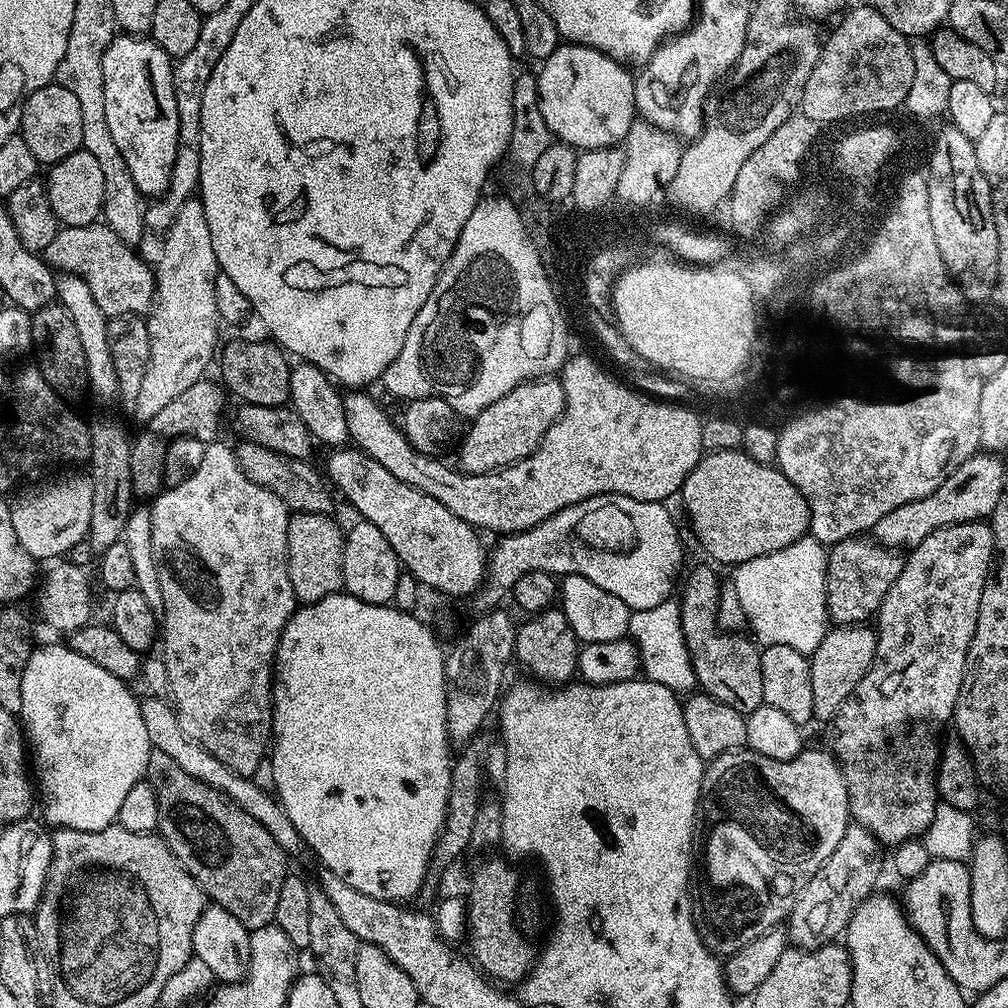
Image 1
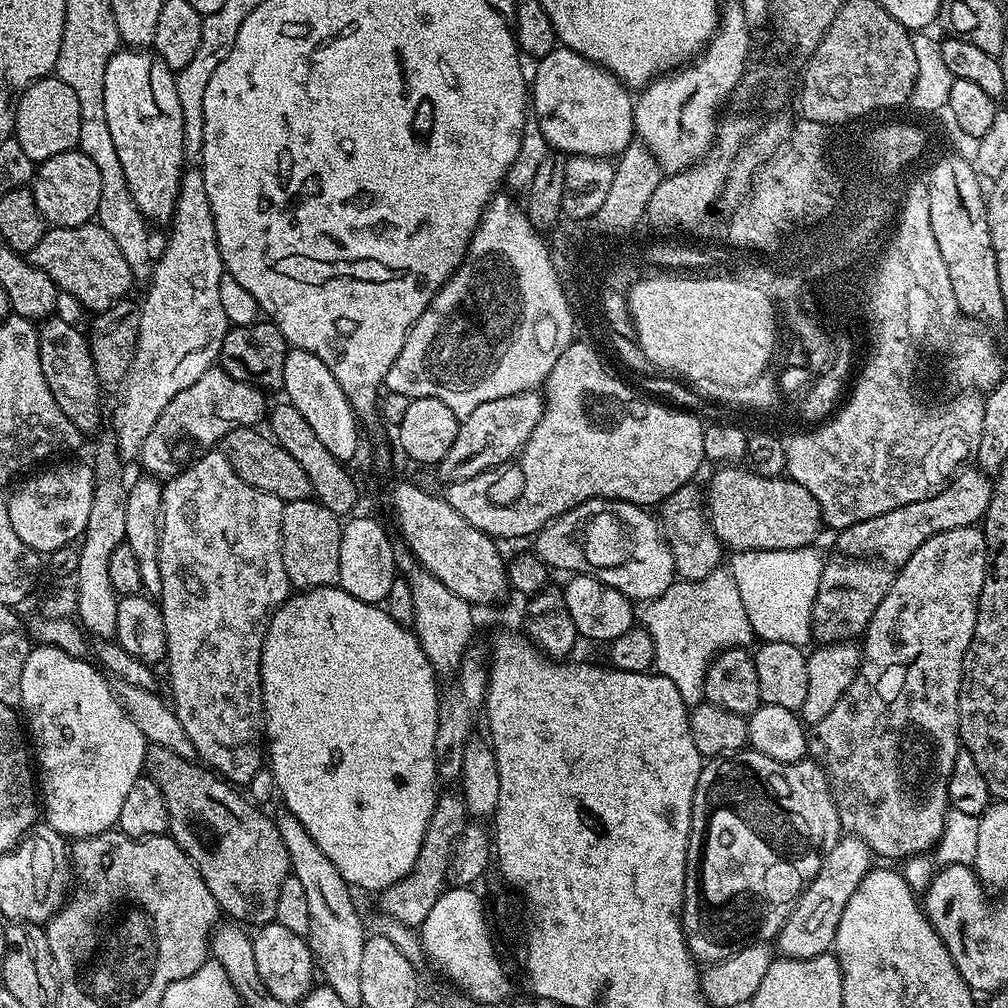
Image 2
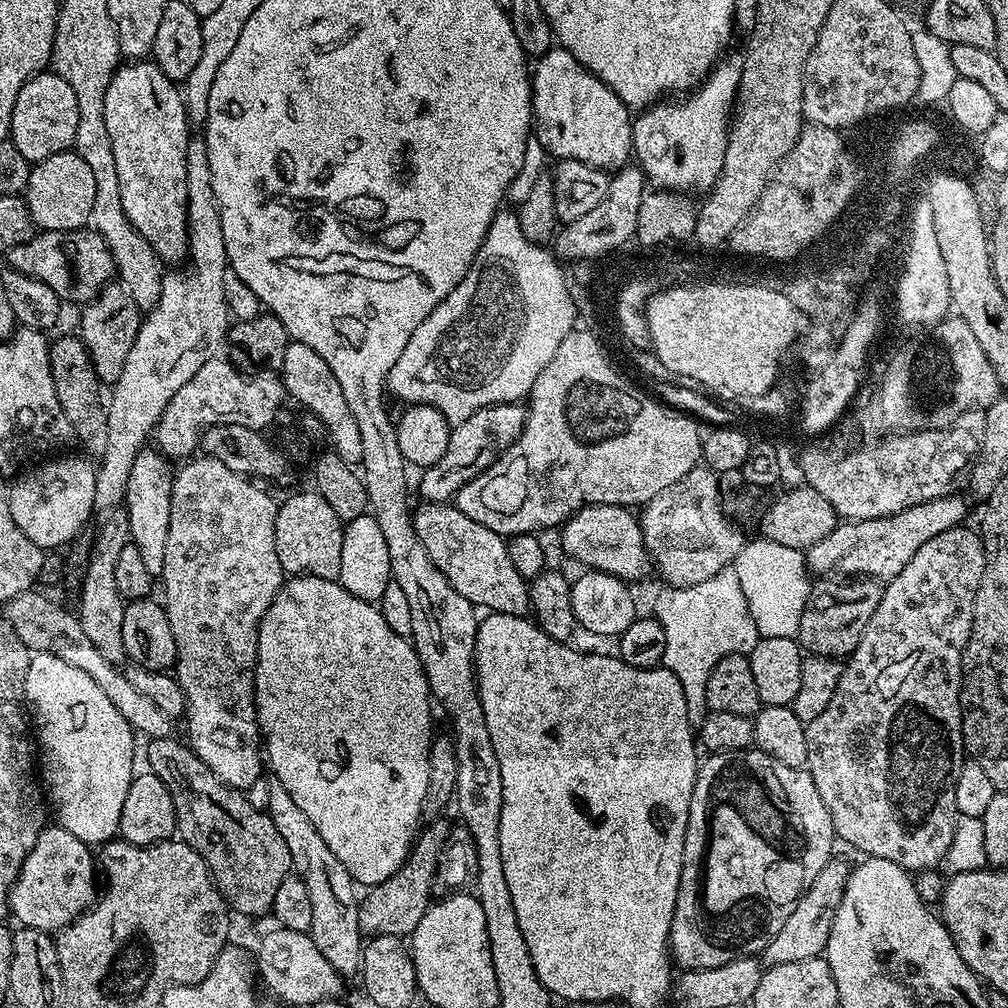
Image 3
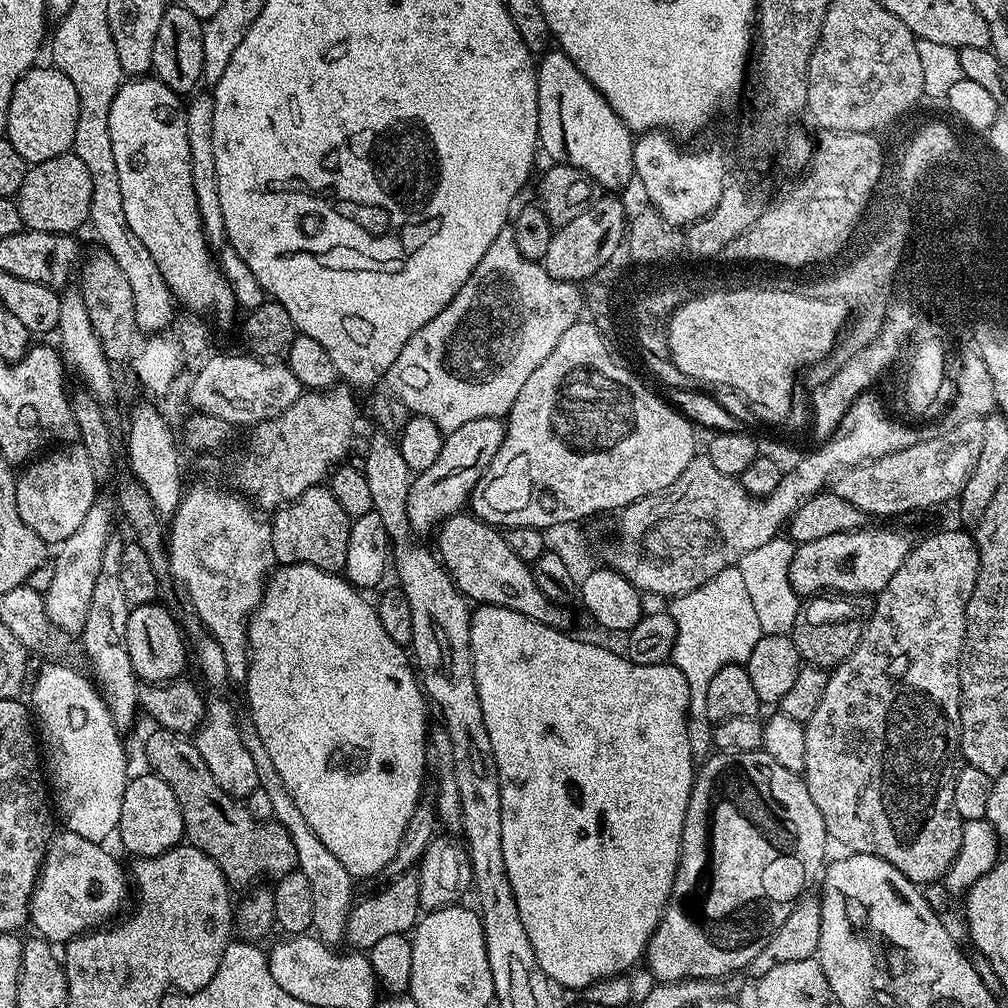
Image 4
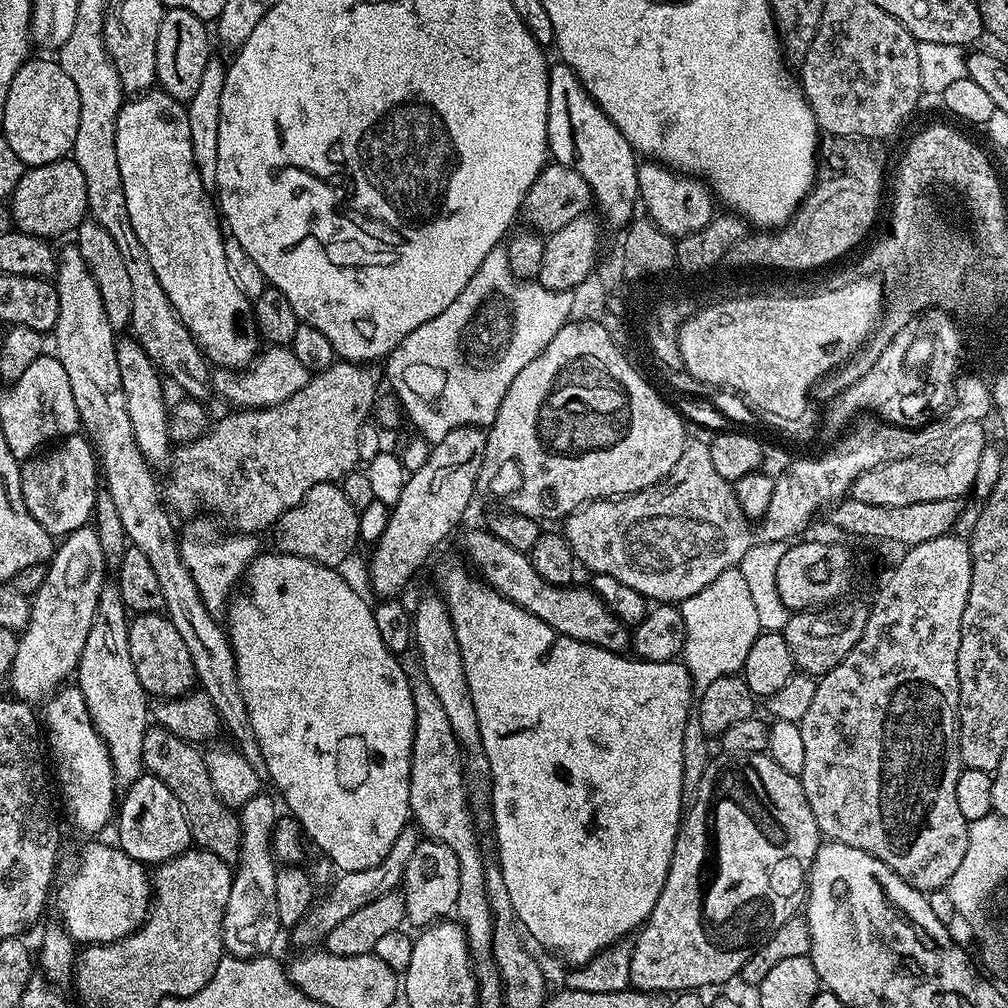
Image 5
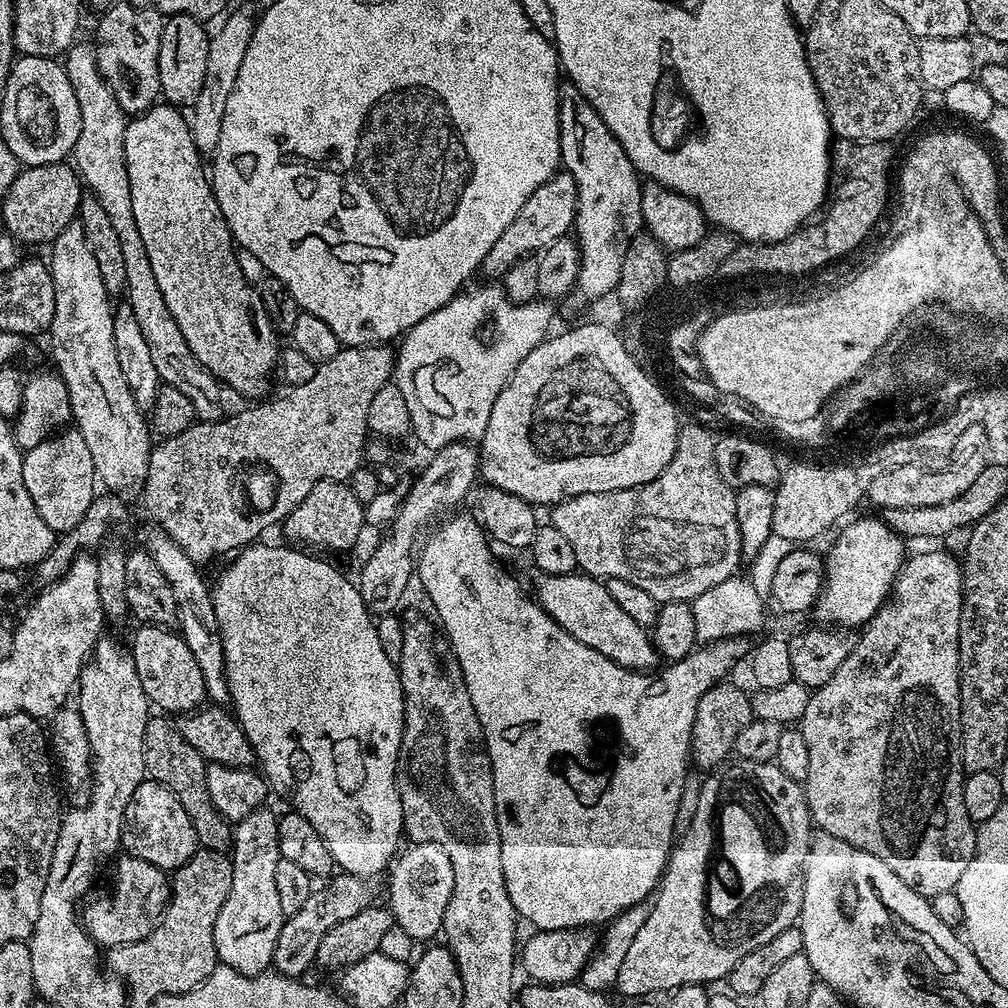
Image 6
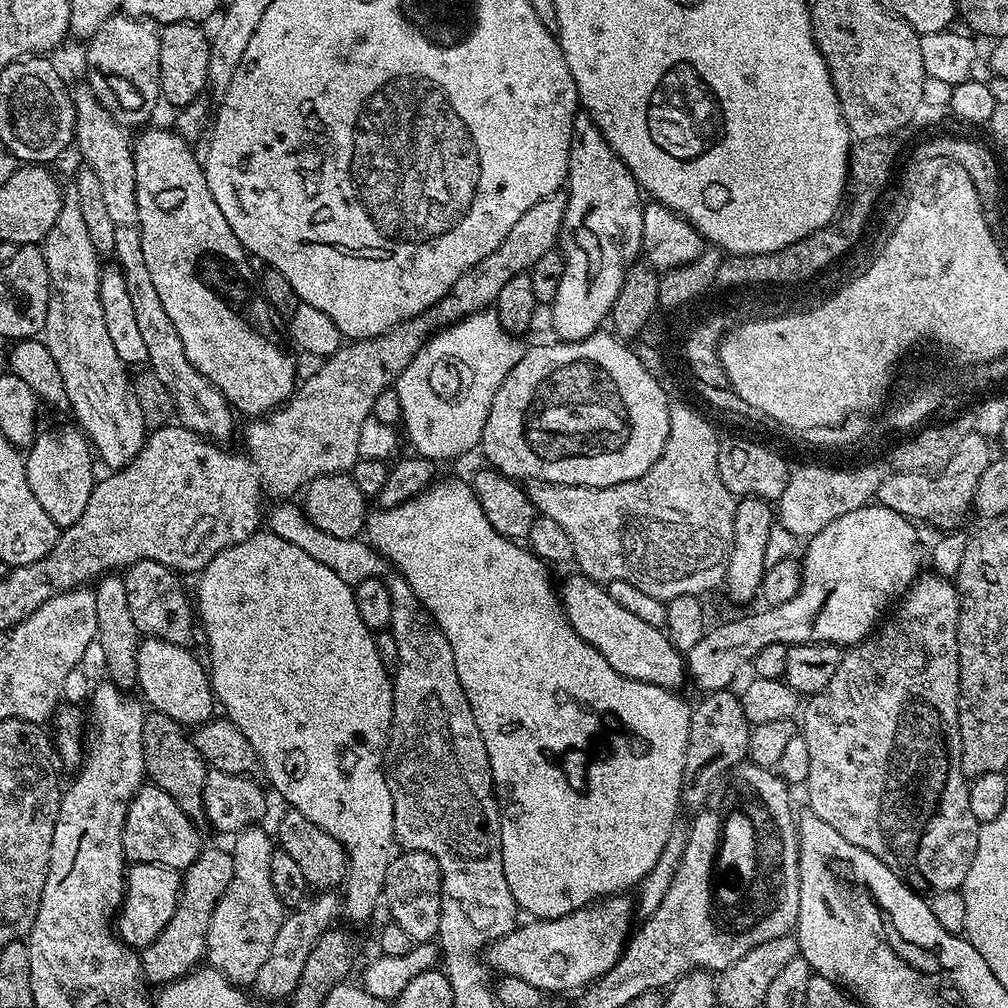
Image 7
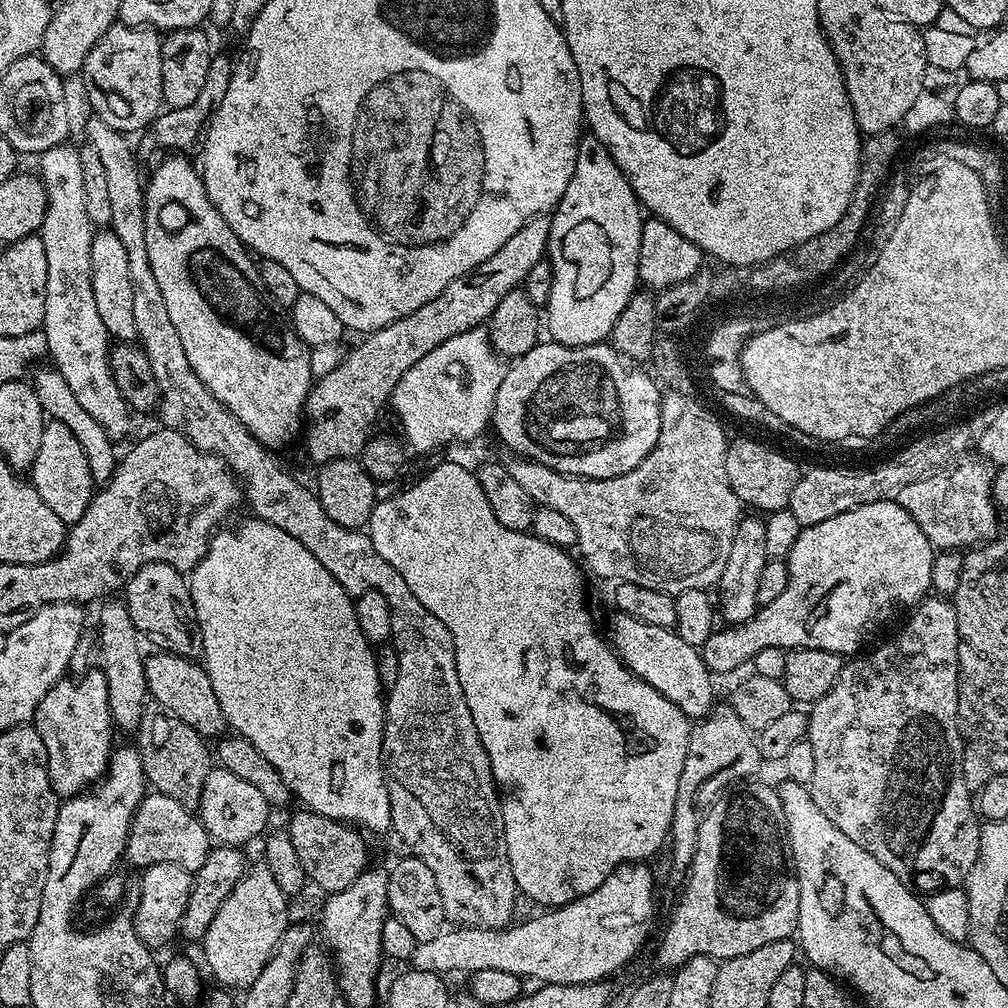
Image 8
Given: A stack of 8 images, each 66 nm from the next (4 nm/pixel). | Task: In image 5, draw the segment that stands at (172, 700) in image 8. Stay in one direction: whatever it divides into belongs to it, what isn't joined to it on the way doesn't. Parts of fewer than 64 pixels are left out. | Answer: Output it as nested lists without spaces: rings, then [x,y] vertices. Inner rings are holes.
[[[141,612],[129,623],[128,645],[130,658],[134,661],[134,674],[138,674],[138,682],[142,682],[144,691],[152,698],[167,698],[170,696],[184,696],[197,687],[194,674],[194,662],[190,662],[190,653],[186,650],[186,642],[174,630],[174,622],[168,620],[167,615],[158,612]]]

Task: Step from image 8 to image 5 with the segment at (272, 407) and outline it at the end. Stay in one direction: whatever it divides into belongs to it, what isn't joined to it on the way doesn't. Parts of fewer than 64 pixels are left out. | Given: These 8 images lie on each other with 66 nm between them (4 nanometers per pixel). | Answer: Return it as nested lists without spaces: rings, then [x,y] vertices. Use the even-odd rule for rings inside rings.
[[[162,90],[133,95],[122,104],[117,114],[116,144],[130,225],[150,256],[150,266],[154,266],[154,275],[158,277],[162,290],[166,290],[170,306],[174,306],[178,318],[182,318],[184,325],[192,331],[192,339],[213,365],[233,370],[247,368],[262,348],[254,304],[250,296],[248,300],[247,294],[240,289],[228,265],[228,252],[224,249],[225,233],[217,205],[213,197],[212,200],[208,197],[211,196],[209,189],[204,187],[198,166],[194,166],[187,107]]]

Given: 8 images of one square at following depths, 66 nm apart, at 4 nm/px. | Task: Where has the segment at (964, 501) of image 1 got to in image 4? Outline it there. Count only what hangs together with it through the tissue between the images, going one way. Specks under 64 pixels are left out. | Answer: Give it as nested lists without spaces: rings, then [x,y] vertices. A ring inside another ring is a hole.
[[[865,526],[857,532],[829,534],[815,542],[799,545],[790,562],[790,586],[797,596],[811,598],[821,594],[862,596],[878,594],[898,574],[898,566],[912,553],[914,540],[896,528]]]

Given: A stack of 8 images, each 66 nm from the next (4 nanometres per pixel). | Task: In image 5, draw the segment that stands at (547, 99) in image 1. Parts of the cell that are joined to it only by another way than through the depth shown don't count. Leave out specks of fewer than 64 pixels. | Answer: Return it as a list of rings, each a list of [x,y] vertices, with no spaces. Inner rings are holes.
[[[563,62],[553,63],[548,70],[548,150],[555,163],[570,166],[578,170],[582,178],[586,178],[595,207],[600,207],[600,212],[604,215],[605,225],[608,223],[610,227],[620,230],[633,219],[632,211],[638,208],[640,194],[636,173],[638,154],[632,149],[622,130],[618,130],[618,126],[614,126],[614,122],[610,122],[604,111],[592,101],[592,95],[582,86],[572,67]]]

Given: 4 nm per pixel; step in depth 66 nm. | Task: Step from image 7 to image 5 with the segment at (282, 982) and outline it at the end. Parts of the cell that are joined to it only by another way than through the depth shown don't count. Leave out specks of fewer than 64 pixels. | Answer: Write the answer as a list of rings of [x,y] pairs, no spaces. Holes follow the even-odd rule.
[[[405,826],[402,834],[398,834],[390,854],[386,854],[386,858],[382,858],[382,862],[378,862],[378,866],[370,866],[365,872],[362,870],[340,872],[327,889],[329,892],[321,900],[319,897],[313,903],[311,910],[291,928],[290,936],[292,936],[293,942],[300,947],[300,950],[315,949],[317,946],[323,945],[324,938],[330,934],[330,930],[334,930],[334,926],[338,926],[338,922],[350,918],[350,914],[354,914],[354,910],[362,910],[362,906],[366,906],[366,902],[374,902],[374,898],[382,898],[386,894],[397,891],[404,879],[406,865],[414,855],[414,850],[418,850],[420,843],[422,843],[420,829],[415,826]]]

